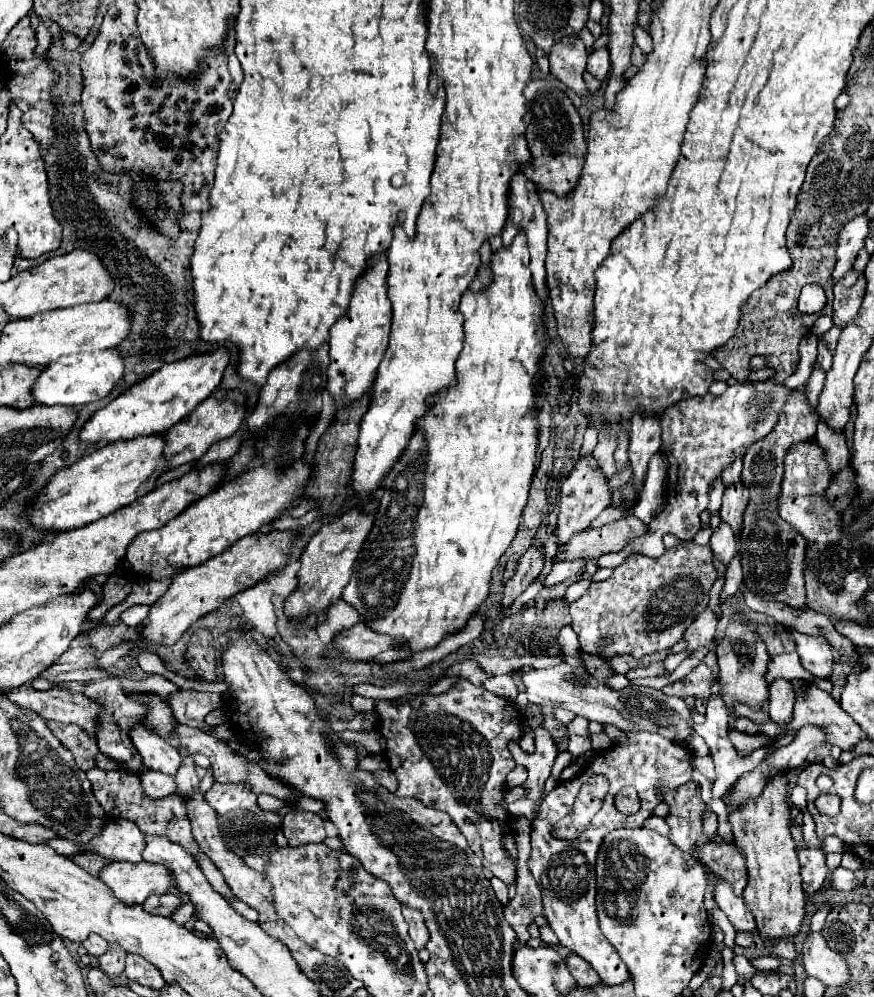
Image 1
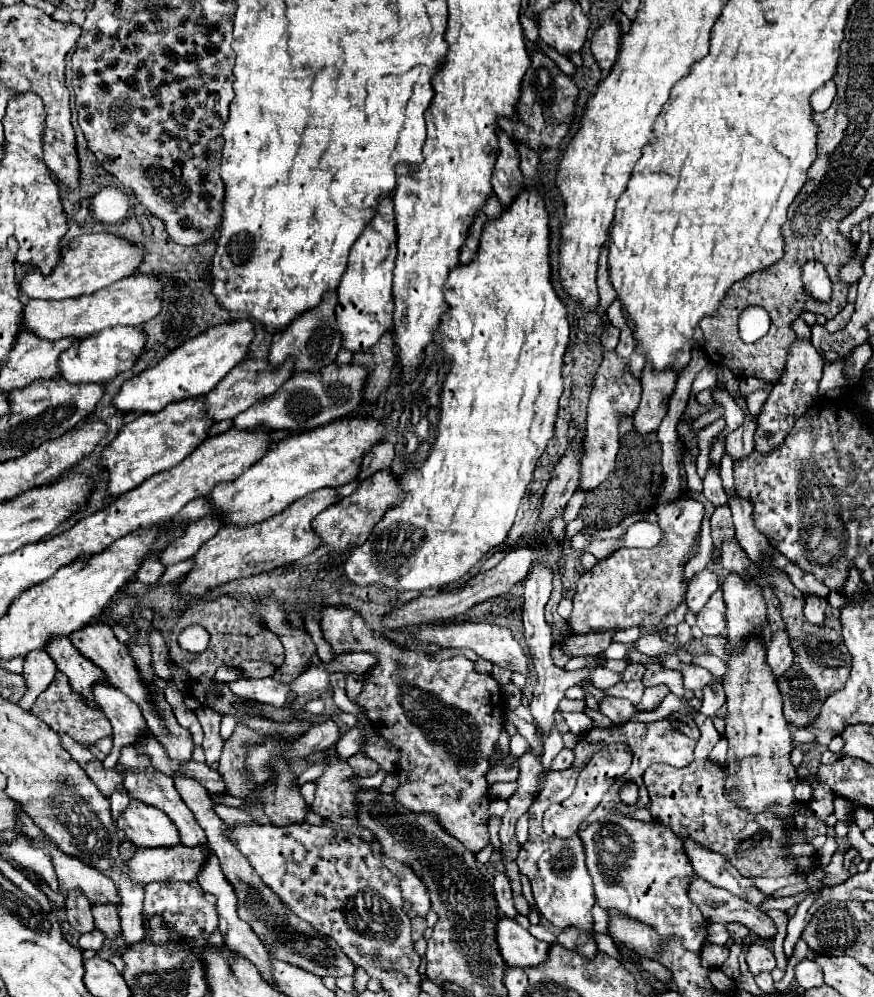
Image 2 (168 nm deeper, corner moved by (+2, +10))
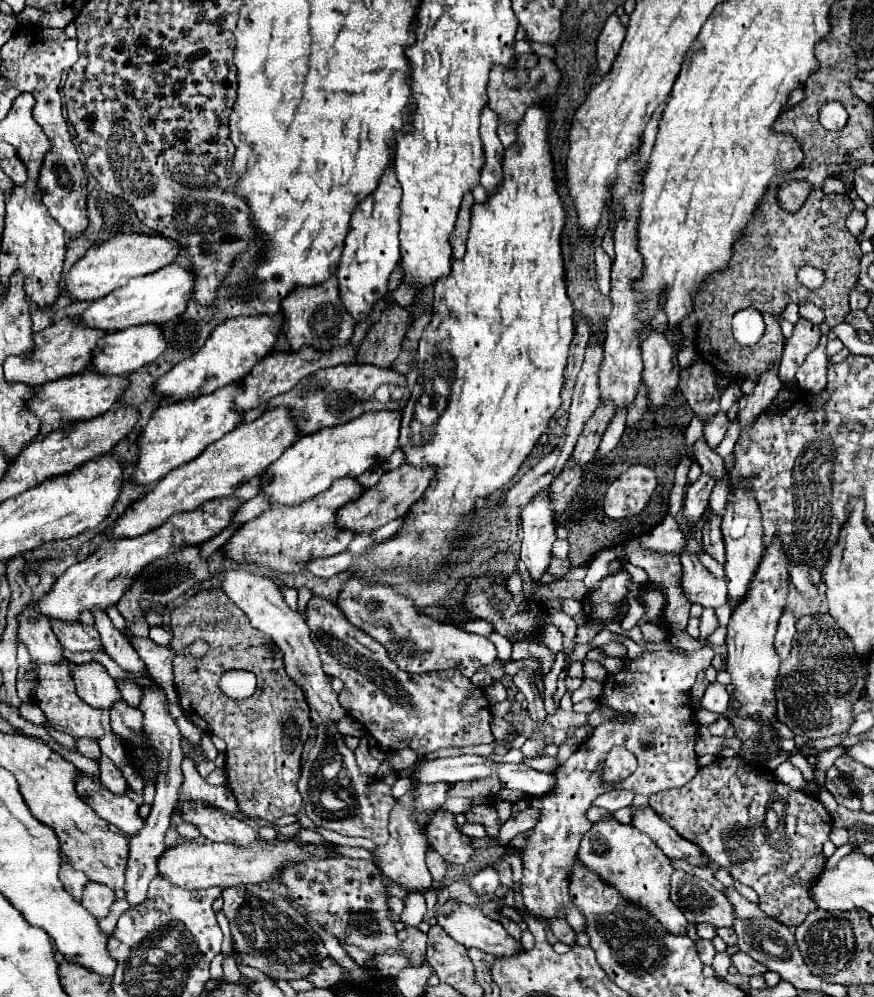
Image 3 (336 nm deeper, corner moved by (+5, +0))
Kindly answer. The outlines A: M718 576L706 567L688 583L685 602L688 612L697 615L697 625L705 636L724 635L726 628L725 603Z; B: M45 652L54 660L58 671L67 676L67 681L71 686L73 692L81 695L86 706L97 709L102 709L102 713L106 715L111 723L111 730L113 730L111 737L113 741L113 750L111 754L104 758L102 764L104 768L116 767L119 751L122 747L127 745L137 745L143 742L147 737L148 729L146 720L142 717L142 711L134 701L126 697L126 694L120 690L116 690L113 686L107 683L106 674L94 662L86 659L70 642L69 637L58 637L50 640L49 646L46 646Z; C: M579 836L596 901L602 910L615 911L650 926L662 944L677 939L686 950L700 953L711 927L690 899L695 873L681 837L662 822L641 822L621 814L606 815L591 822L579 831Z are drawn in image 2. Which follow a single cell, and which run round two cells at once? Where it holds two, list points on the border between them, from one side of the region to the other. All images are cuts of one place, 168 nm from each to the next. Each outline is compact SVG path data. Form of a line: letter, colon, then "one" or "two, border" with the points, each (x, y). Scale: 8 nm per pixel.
A: two, border (720, 589), (718, 588), (711, 595), (697, 615)
B: two, border (106, 683), (98, 682), (93, 688), (94, 701), (100, 708)
C: one

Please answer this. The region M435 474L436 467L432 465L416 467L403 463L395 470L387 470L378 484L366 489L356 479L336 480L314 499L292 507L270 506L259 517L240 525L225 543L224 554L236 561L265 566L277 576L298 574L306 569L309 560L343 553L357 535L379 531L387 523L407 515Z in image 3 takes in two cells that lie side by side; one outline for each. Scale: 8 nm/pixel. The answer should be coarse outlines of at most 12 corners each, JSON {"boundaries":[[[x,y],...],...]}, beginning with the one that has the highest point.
{"boundaries":[[[403,463],[339,508],[358,535],[407,515],[435,474]],[[356,479],[292,507],[270,506],[225,543],[277,576],[347,551],[337,512]]]}

